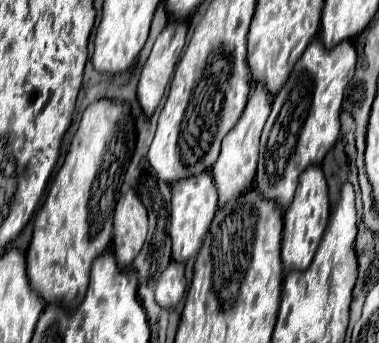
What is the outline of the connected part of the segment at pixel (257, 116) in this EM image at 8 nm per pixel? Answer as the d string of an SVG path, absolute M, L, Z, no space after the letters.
M256 82L250 90L248 104L238 120L238 124L232 128L232 132L222 140L222 150L218 160L212 166L212 178L218 188L220 196L220 206L224 206L228 200L238 198L254 180L256 174L256 162L258 162L258 142L260 142L260 132L266 124L266 118L270 114L270 104L272 104L272 94L264 88L262 82Z

